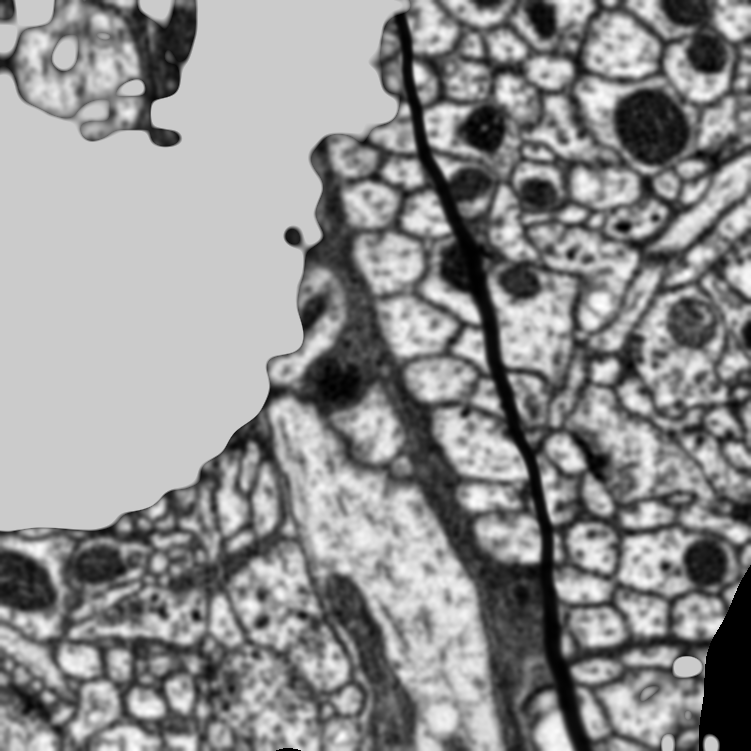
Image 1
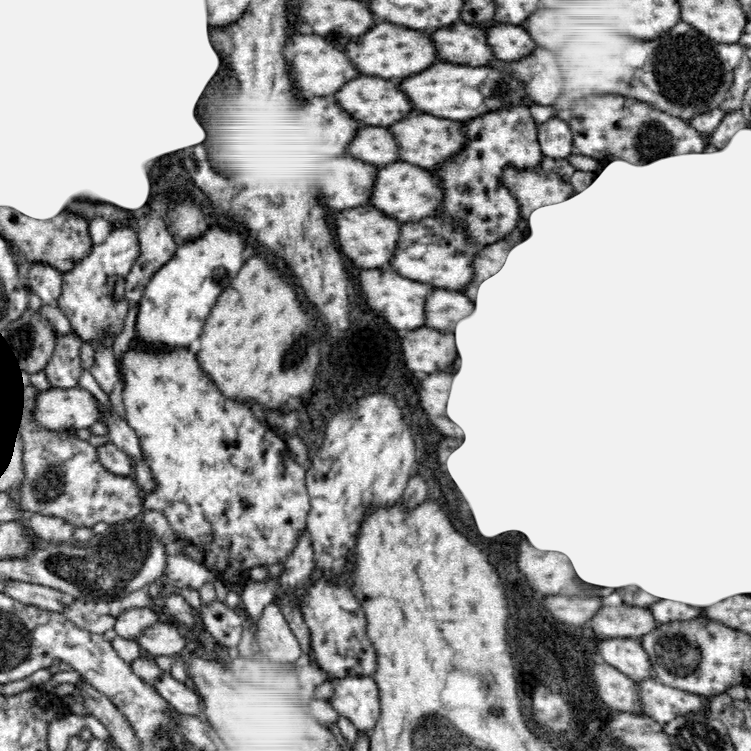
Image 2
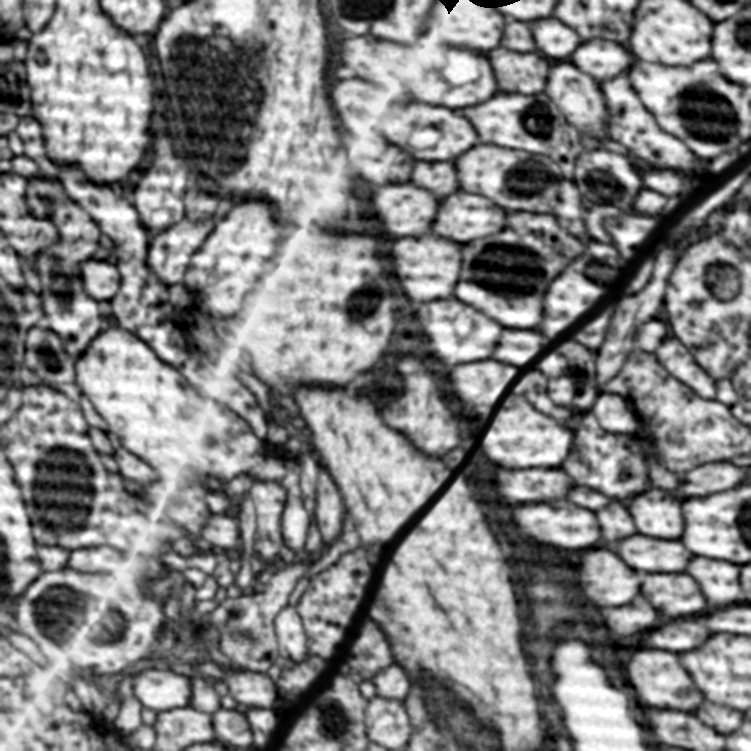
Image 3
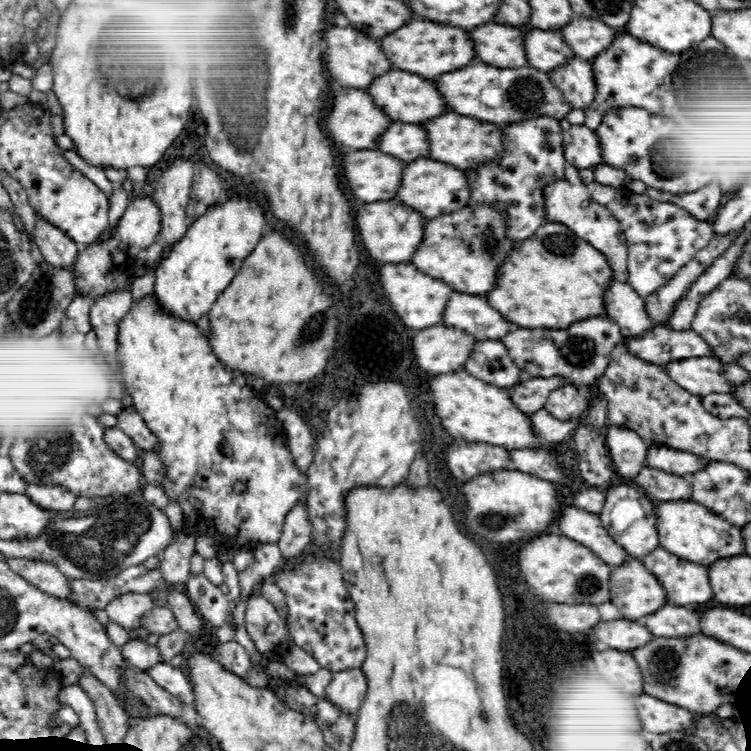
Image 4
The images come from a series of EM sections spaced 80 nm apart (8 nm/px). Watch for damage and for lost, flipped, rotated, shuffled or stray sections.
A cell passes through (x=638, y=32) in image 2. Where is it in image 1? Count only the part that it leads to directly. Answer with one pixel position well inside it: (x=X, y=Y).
(x=617, y=47)

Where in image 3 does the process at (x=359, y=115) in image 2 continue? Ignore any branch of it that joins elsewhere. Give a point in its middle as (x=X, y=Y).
(x=409, y=127)

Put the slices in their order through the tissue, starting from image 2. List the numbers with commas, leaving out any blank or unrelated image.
2, 4, 1, 3

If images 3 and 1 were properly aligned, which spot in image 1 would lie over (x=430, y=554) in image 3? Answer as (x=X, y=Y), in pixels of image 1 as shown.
(x=397, y=566)

